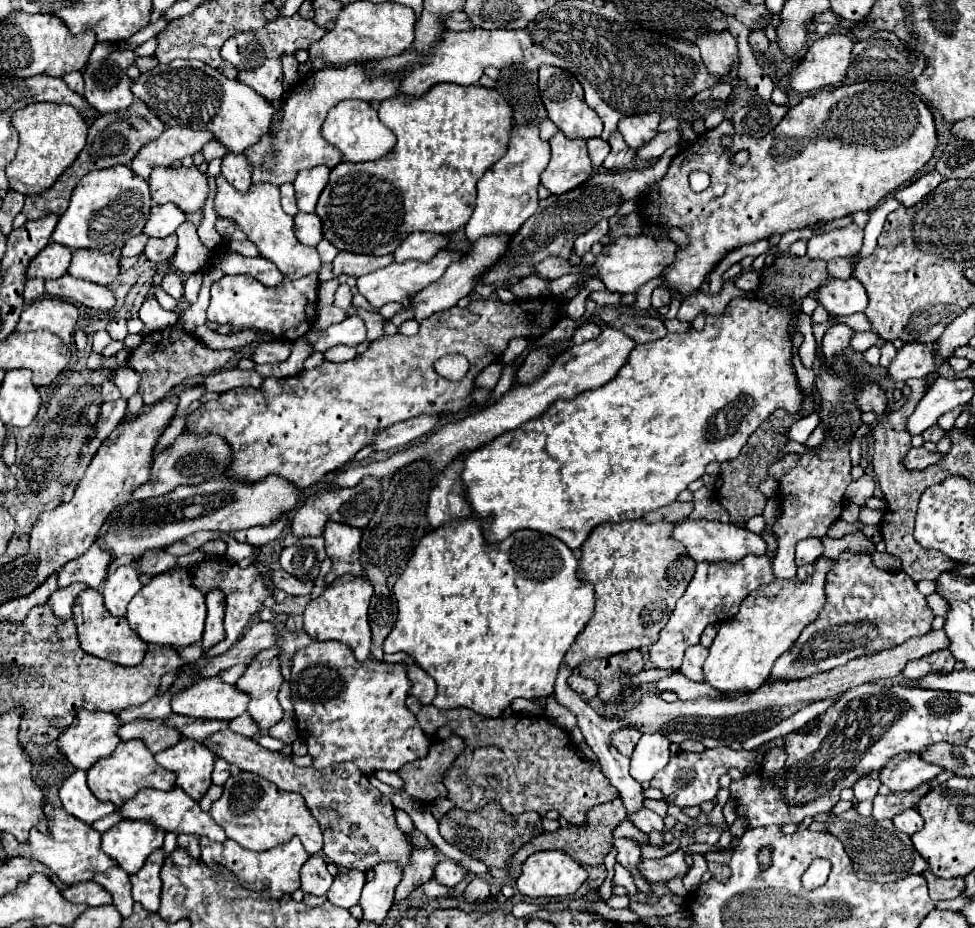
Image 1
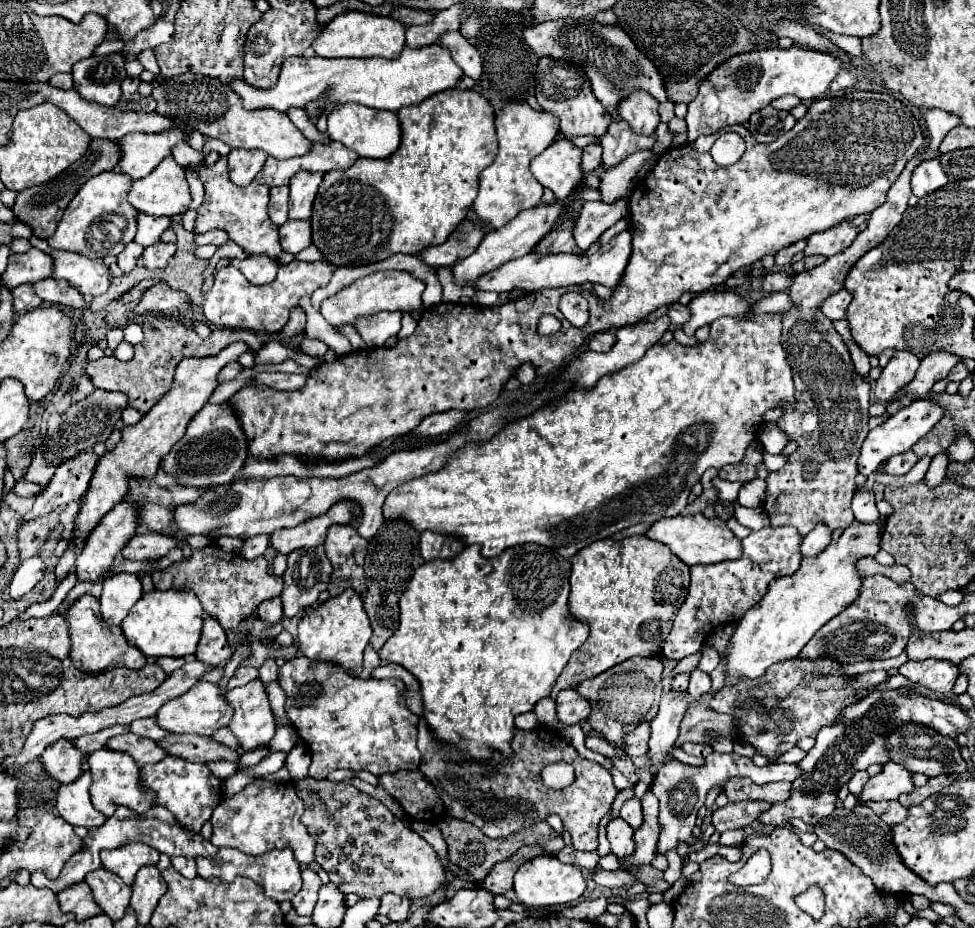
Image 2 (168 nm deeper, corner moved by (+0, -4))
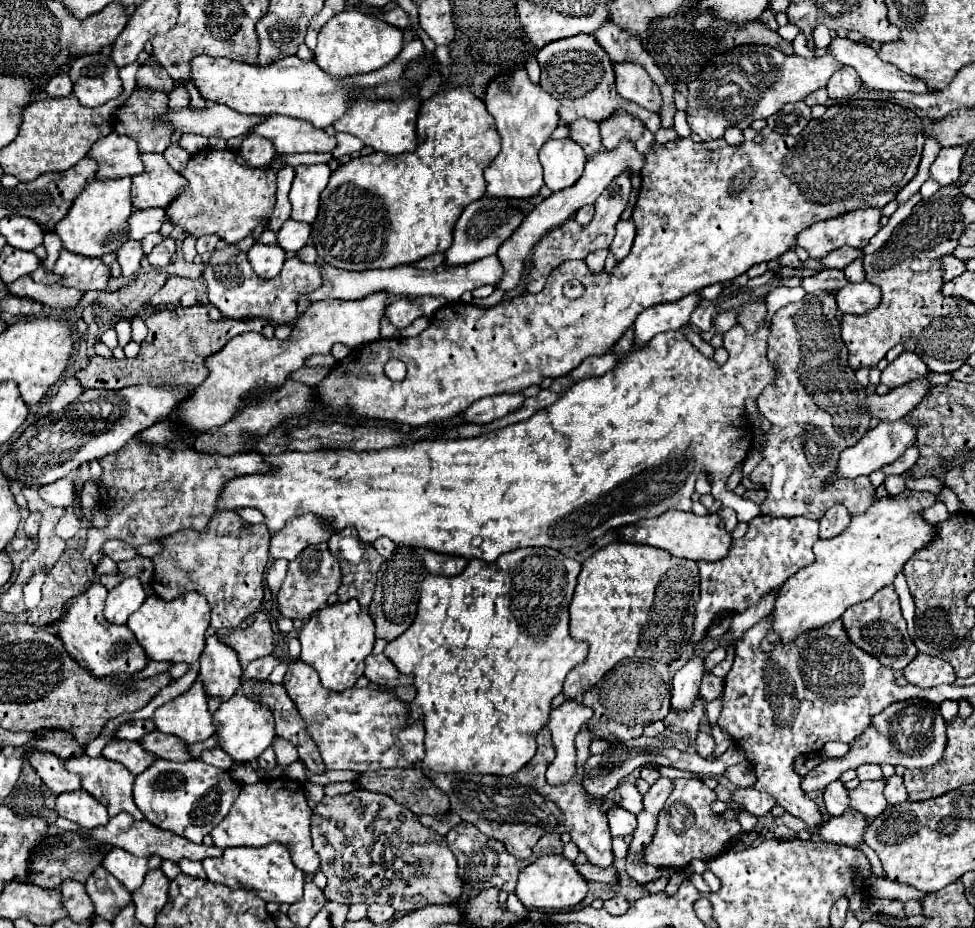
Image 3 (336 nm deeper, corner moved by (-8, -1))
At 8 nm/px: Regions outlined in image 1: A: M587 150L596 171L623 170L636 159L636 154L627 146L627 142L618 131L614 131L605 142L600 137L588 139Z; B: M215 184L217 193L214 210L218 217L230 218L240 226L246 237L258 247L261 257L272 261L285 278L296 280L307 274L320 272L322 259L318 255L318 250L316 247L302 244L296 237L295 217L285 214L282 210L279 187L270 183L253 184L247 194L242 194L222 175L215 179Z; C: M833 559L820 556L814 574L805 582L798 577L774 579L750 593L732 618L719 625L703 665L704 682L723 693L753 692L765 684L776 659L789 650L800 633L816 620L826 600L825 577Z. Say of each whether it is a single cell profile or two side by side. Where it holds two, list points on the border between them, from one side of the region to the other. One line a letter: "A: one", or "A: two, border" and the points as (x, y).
A: two, border (606, 141), (609, 143), (610, 148), (601, 163), (602, 169)
B: one
C: one

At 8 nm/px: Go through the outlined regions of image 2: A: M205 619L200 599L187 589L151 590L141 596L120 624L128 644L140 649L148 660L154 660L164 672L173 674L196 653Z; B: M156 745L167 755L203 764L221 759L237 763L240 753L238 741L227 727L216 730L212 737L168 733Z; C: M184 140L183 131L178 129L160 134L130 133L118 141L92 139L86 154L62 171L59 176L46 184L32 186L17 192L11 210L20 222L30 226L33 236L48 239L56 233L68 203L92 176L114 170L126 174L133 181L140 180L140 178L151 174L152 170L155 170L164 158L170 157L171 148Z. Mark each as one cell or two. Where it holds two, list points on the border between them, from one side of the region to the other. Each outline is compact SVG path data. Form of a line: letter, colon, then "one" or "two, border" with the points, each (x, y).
A: two, border (154, 660), (160, 656), (181, 657), (185, 660)
B: two, border (212, 737), (214, 741), (231, 749), (238, 750)
C: two, border (117, 141), (116, 144), (120, 149), (119, 160), (115, 164), (114, 169)

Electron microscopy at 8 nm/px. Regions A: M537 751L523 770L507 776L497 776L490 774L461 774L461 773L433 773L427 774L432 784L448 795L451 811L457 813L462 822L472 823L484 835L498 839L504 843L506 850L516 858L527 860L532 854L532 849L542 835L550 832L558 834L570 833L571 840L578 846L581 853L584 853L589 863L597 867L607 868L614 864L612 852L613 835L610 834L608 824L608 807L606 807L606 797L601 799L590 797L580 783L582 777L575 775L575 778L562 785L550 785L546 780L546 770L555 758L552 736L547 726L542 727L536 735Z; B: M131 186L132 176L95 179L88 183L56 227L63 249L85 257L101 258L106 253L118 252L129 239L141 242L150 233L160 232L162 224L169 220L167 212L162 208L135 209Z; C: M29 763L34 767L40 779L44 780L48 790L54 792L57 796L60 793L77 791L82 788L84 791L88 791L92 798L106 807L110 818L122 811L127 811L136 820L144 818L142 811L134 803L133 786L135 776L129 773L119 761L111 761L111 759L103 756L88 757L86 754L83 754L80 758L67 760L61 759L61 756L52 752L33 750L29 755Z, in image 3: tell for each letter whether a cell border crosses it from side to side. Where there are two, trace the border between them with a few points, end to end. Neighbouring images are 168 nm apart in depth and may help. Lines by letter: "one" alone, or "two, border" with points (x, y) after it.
A: one
B: two, border (135, 210), (129, 215), (127, 220), (130, 238)
C: two, border (67, 760), (65, 762), (66, 768), (71, 772), (75, 772), (80, 777), (81, 787)

